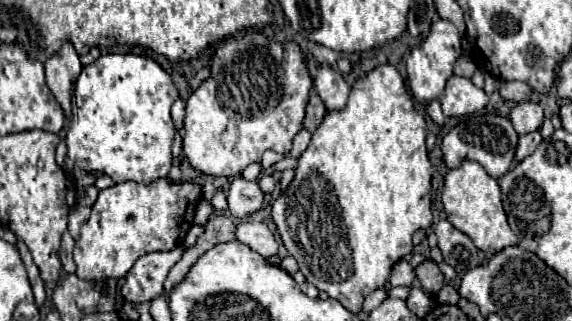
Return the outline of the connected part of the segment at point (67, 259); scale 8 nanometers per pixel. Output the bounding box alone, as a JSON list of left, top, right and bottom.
[60,231,76,273]

